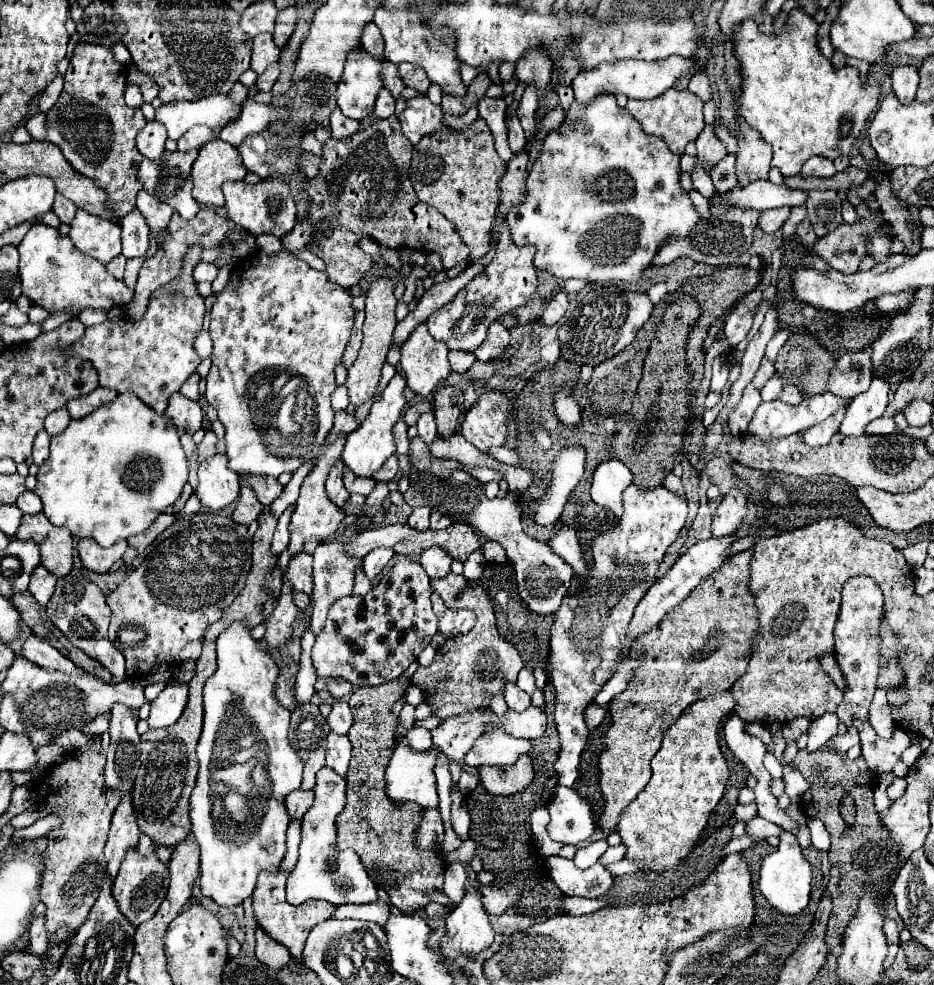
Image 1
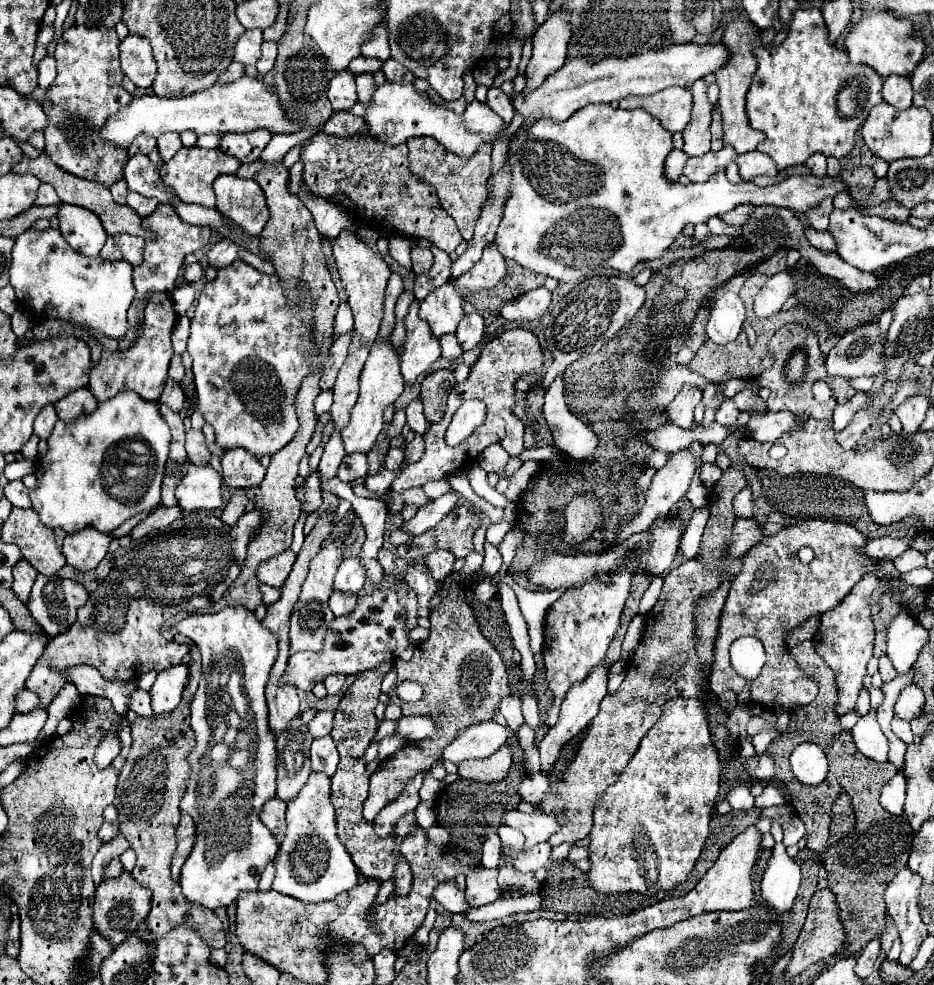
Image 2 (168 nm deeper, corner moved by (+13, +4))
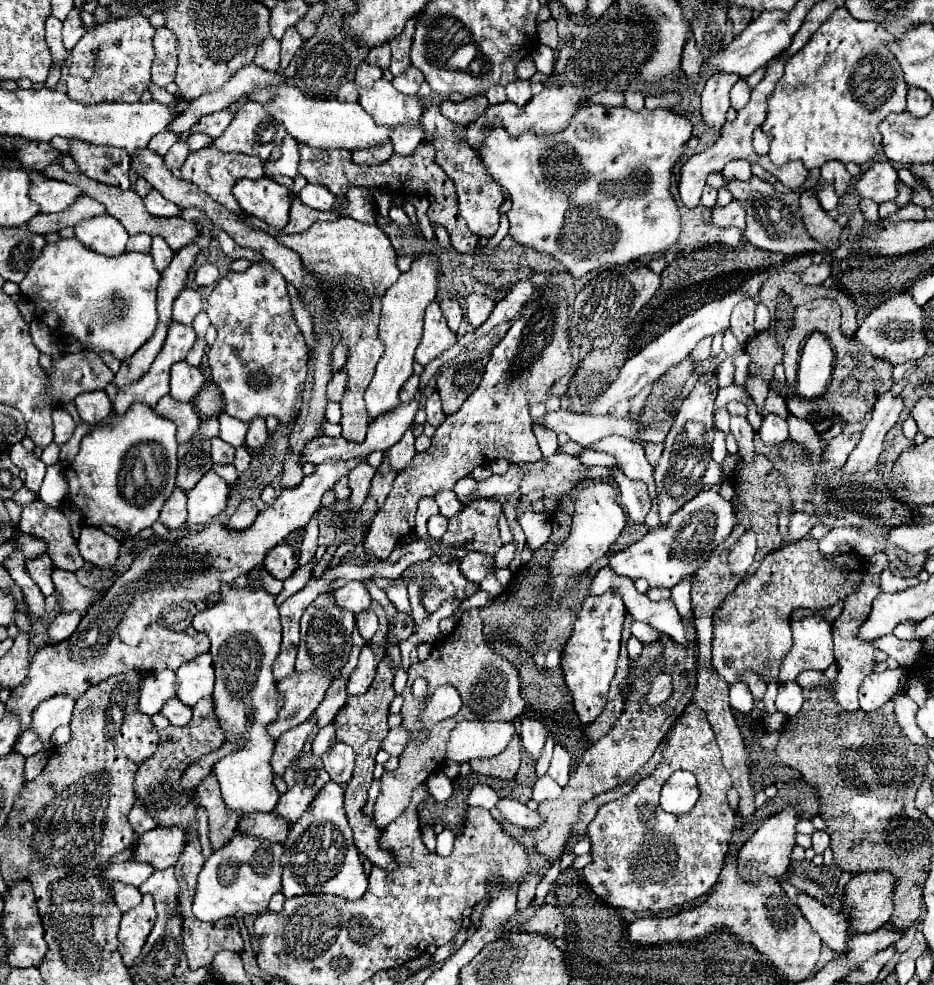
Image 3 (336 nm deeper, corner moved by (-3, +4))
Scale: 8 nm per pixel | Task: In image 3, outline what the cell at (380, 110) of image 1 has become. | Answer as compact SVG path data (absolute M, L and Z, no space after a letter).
M362 63L356 71L356 85L360 87L372 87L378 79L382 79L382 69Z

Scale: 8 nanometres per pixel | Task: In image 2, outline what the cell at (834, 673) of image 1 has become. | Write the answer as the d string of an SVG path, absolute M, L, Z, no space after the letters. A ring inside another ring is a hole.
M810 641L798 643L790 649L790 653L798 667L818 683L820 691L812 703L790 709L790 723L786 733L780 733L768 745L766 753L774 759L776 779L780 779L790 791L792 809L806 825L806 847L820 851L824 857L828 887L838 897L840 917L848 933L848 941L844 943L842 953L860 953L864 943L870 943L884 933L884 891L896 877L896 871L900 871L900 867L906 867L908 855L912 851L914 831L912 827L908 827L908 821L904 817L892 815L880 805L880 791L898 773L896 765L878 763L870 757L864 757L856 749L850 731L840 727L840 719L834 711L838 693L833 671L814 651L814 645ZM804 741L816 743L828 757L828 777L820 785L804 785L790 771L788 757L792 749ZM836 829L846 829L848 835L838 839L836 845L828 847L830 837L838 833Z

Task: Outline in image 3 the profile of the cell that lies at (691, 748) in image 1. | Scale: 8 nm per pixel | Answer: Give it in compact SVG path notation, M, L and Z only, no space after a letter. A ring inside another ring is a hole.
M690 703L686 711L678 717L678 721L666 733L662 759L658 767L654 769L654 775L640 779L640 783L636 783L628 795L616 801L604 803L598 809L594 821L588 825L588 837L592 843L590 855L594 861L582 871L586 883L608 905L624 907L630 911L650 911L650 909L656 913L670 911L670 909L682 907L688 901L702 897L716 883L720 875L720 867L728 851L728 841L736 825L736 813L728 805L730 789L732 789L732 779L722 765L722 755L720 755L720 747L716 743L714 731L704 711L696 703ZM678 769L686 769L694 773L698 777L698 787L700 787L700 799L692 807L692 811L688 811L686 815L670 815L662 811L658 805L662 785Z

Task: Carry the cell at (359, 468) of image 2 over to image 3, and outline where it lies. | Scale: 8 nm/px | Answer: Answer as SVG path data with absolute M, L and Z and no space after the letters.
M348 459L348 461L324 461L322 465L316 467L316 471L312 475L308 475L304 479L304 483L300 483L300 487L292 489L292 491L282 491L278 495L278 499L274 501L274 505L270 505L268 509L260 511L256 521L244 529L244 531L232 531L230 527L222 525L220 521L210 523L208 527L204 527L200 533L190 535L190 537L182 537L178 541L158 541L148 545L130 565L130 569L126 573L122 573L114 585L104 593L102 599L98 599L96 603L92 603L92 607L88 609L88 613L82 617L80 625L76 627L76 631L64 641L58 643L56 647L42 647L36 651L36 655L30 659L30 667L28 667L28 677L26 683L22 687L12 689L10 699L6 703L6 711L14 711L16 715L20 715L22 721L22 731L28 729L30 723L30 713L44 701L50 699L54 695L68 695L72 699L78 699L88 687L92 687L94 683L100 683L112 675L118 673L130 673L130 671L152 671L152 673L160 673L160 671L176 671L182 663L190 661L210 649L210 639L204 633L198 632L195 636L190 636L186 632L176 632L168 627L162 626L160 623L160 613L172 605L178 605L182 601L208 601L220 597L220 587L226 581L234 581L240 575L248 575L254 567L264 563L264 557L270 549L274 549L276 545L280 545L292 531L306 527L306 523L310 521L310 517L314 515L316 509L320 509L320 499L322 495L340 479L346 477L358 463L362 463L364 459Z

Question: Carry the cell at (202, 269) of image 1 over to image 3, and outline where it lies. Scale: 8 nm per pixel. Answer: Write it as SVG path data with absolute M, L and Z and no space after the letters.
M204 263L196 269L196 285L200 285L200 287L214 285L218 279L220 279L220 273L214 263Z

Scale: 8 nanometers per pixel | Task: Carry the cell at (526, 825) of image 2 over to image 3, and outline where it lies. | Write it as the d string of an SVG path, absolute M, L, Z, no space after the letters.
M502 799L498 801L496 805L504 817L514 823L514 825L520 825L520 827L530 827L530 829L536 829L544 823L544 817L538 815L538 811L530 811L526 805L522 805L520 801L514 801L514 799Z

